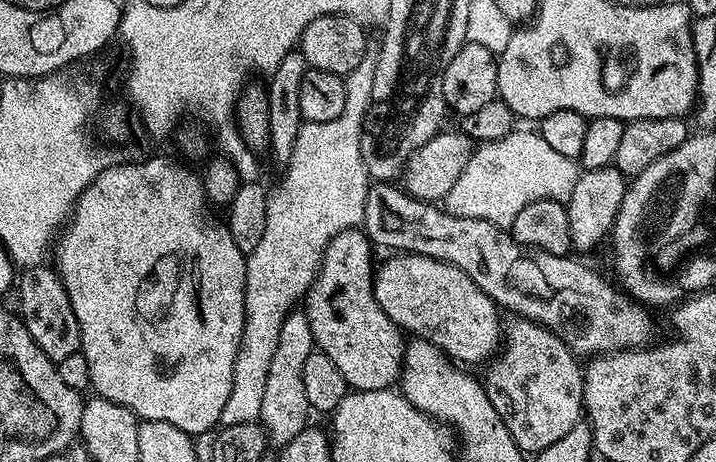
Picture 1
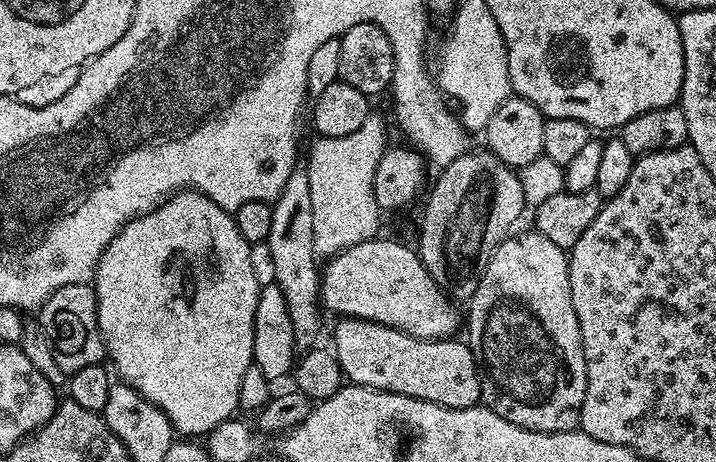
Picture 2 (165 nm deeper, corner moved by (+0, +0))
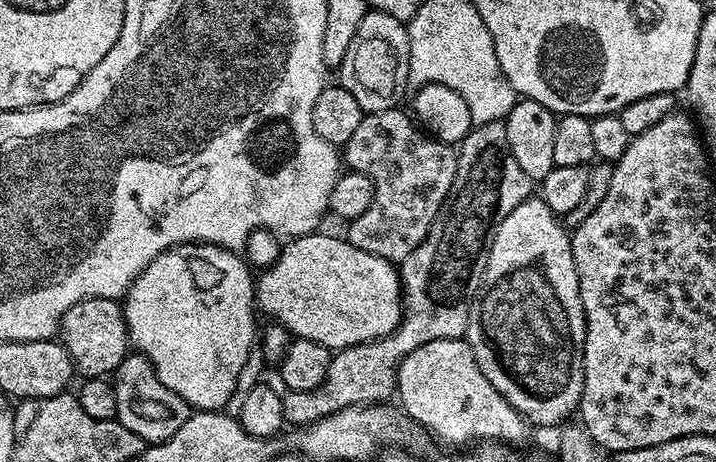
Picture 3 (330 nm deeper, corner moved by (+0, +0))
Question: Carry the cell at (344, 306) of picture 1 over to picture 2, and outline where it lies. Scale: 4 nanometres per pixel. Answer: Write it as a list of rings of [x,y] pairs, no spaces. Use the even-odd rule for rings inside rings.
[[[353,316],[335,321],[330,347],[335,352],[340,369],[351,383],[361,384],[364,388],[377,388],[379,392],[406,394],[410,398],[422,398],[447,408],[475,408],[480,399],[480,370],[467,343],[460,338],[447,340],[423,340],[414,338],[397,328],[382,326],[378,322],[359,320]]]

